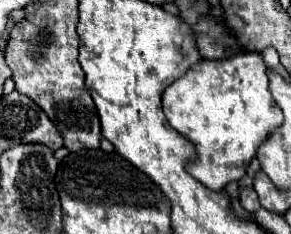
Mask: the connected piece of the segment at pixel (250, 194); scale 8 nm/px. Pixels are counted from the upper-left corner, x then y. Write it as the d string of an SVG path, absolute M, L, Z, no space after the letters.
M240 188L240 204L250 214L254 214L260 208L260 202L258 202L254 188Z

